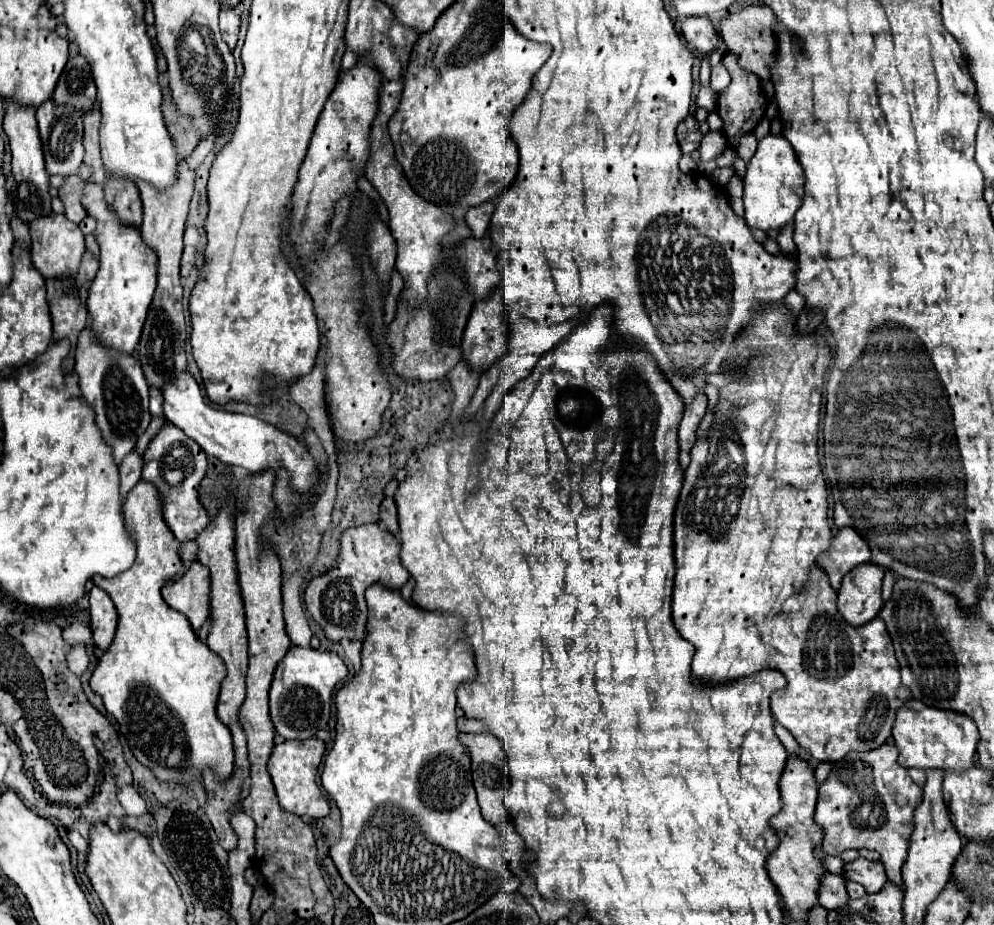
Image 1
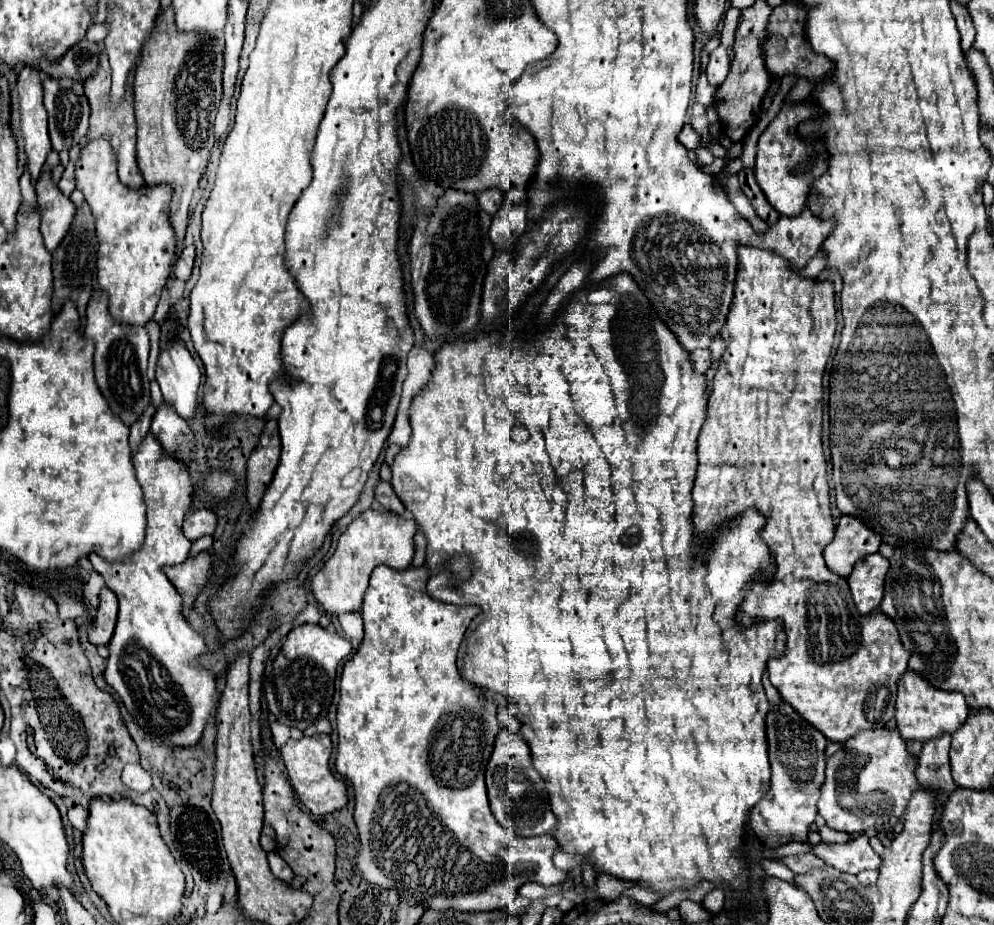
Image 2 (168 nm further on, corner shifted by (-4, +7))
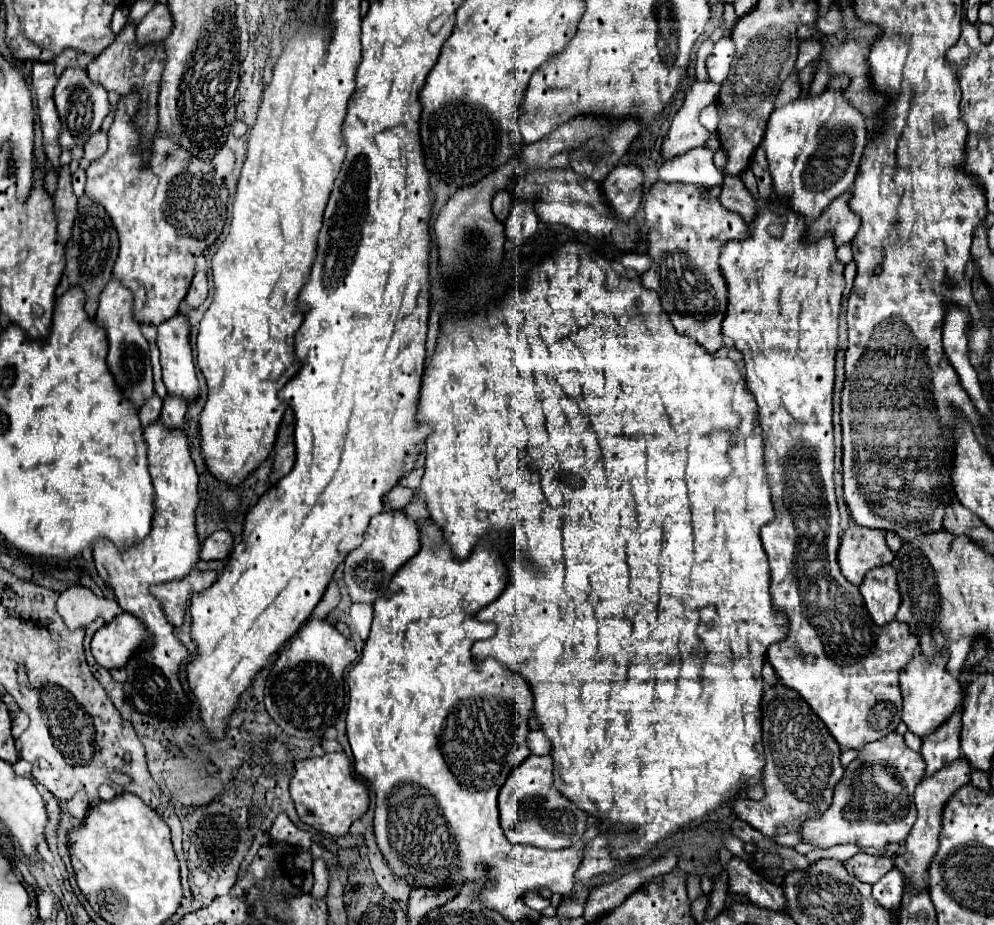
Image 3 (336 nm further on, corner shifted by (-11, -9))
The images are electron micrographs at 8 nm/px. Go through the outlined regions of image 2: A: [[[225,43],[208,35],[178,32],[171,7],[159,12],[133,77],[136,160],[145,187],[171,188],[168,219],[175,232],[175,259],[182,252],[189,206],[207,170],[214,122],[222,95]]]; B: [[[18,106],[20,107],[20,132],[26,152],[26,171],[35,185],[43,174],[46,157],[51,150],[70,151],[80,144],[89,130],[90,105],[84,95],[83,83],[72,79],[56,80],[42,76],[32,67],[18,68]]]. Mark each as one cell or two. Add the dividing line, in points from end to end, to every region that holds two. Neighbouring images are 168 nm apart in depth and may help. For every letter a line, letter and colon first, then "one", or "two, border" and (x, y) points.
A: one
B: two, border (43, 78), (41, 82), (42, 105), (46, 113), (48, 139), (52, 148)

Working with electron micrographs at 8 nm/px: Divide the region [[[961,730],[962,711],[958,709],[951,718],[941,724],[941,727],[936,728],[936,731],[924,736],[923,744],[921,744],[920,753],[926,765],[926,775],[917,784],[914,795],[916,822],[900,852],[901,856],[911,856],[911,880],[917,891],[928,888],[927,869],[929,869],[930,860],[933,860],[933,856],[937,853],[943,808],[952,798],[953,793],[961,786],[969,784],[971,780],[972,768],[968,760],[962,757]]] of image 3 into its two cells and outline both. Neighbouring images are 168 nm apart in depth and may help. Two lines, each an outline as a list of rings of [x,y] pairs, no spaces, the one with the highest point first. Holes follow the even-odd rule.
[[[958,709],[941,727],[936,728],[936,731],[924,736],[920,753],[926,765],[926,775],[935,774],[946,764],[962,758],[961,730],[962,711]]]
[[[962,757],[949,764],[946,764],[941,770],[932,775],[924,775],[924,778],[917,784],[914,801],[916,806],[916,822],[911,832],[909,832],[901,856],[911,856],[911,880],[917,891],[928,888],[927,869],[929,869],[930,860],[937,853],[939,833],[941,831],[942,814],[945,804],[952,798],[953,793],[959,790],[961,786],[969,784],[971,780],[972,768]]]

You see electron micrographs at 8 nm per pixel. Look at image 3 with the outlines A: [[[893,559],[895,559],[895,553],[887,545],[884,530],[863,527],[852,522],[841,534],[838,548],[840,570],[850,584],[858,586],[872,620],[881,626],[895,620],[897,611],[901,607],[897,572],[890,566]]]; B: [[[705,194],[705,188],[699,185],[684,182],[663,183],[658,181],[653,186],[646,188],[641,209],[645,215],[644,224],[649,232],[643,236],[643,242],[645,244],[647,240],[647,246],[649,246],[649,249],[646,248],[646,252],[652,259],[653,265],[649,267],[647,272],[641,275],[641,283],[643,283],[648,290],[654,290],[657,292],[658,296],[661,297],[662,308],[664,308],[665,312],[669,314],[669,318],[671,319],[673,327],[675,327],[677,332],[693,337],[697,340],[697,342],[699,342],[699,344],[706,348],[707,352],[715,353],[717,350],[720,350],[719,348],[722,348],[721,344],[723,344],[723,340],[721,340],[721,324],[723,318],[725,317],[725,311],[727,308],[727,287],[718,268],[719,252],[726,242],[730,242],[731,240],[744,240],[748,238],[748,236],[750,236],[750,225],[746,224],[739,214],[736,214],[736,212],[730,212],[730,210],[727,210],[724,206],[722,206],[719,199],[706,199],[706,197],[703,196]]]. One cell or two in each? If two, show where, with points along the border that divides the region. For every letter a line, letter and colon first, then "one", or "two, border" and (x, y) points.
A: two, border (889, 565), (873, 567), (862, 578), (858, 587)
B: one

